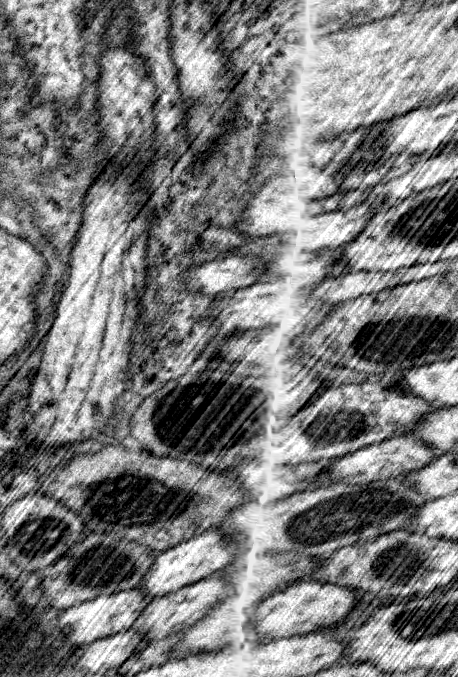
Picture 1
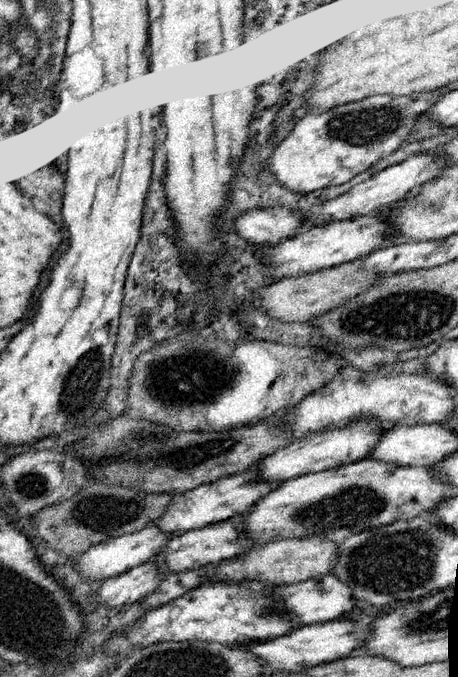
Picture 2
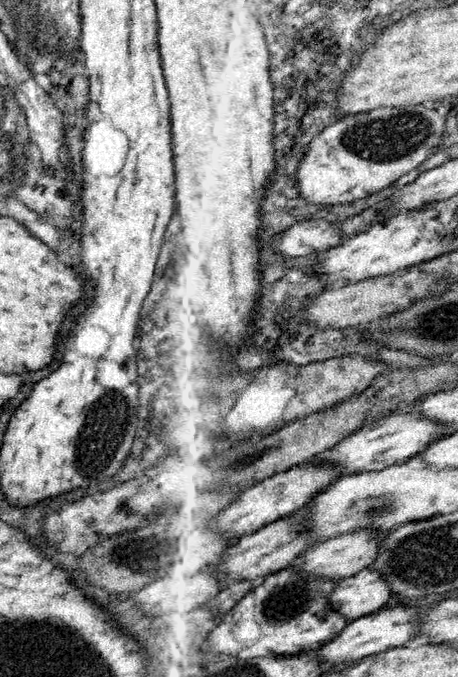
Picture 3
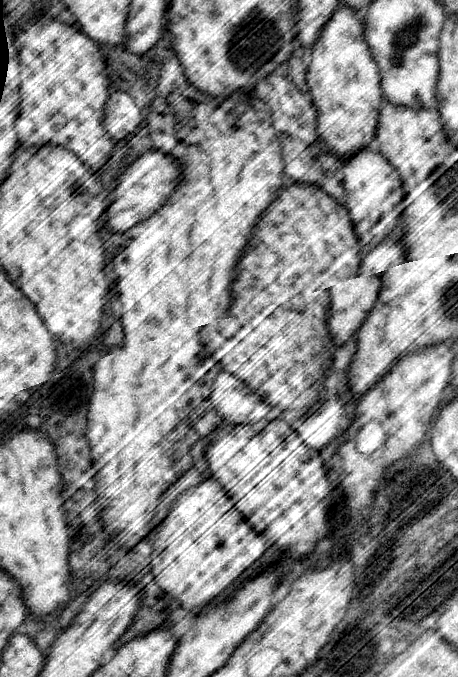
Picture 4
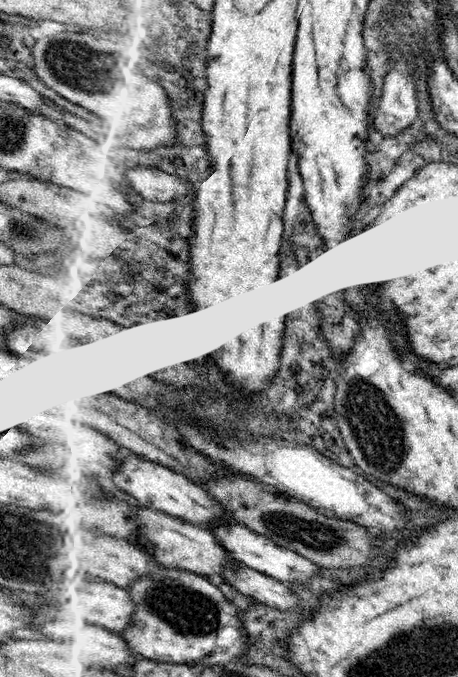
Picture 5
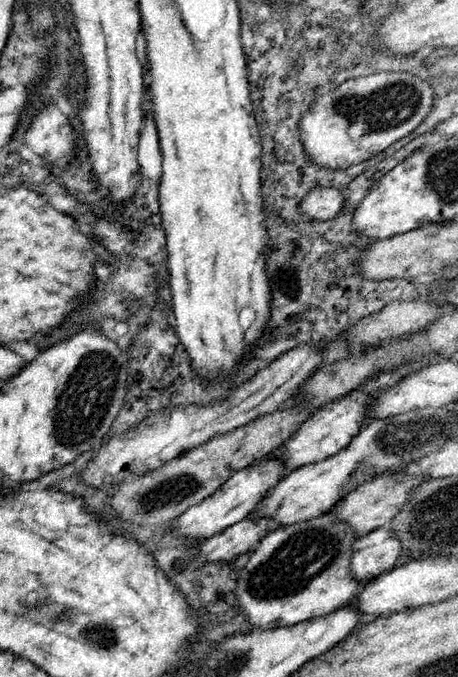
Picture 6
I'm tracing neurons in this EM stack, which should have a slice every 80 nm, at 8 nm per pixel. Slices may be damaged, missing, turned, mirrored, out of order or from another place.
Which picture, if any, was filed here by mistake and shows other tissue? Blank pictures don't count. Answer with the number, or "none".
4

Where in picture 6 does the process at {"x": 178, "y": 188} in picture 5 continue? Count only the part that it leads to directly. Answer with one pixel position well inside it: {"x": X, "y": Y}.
{"x": 325, "y": 203}

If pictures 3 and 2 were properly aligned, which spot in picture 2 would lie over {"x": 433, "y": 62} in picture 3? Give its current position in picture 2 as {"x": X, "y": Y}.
{"x": 424, "y": 51}

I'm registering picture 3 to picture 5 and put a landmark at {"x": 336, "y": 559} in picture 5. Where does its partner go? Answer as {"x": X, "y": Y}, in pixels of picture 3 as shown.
{"x": 139, "y": 575}

